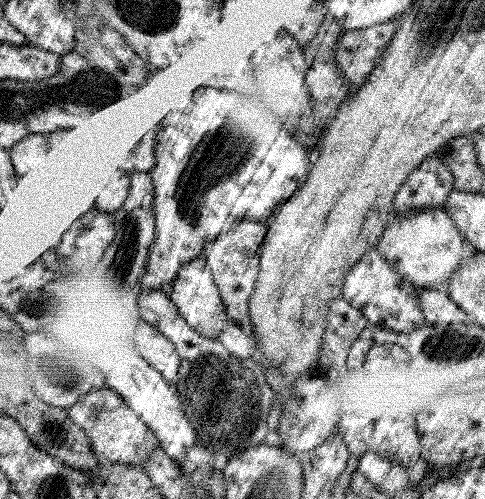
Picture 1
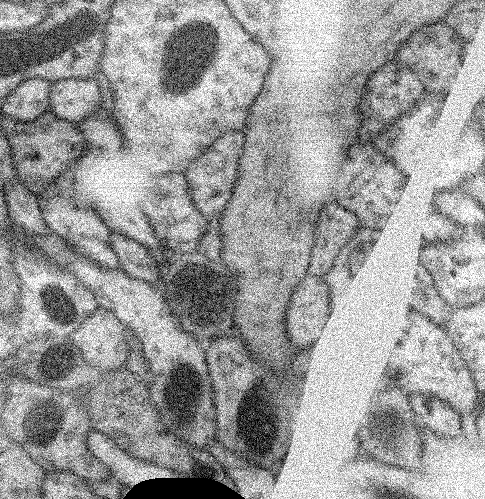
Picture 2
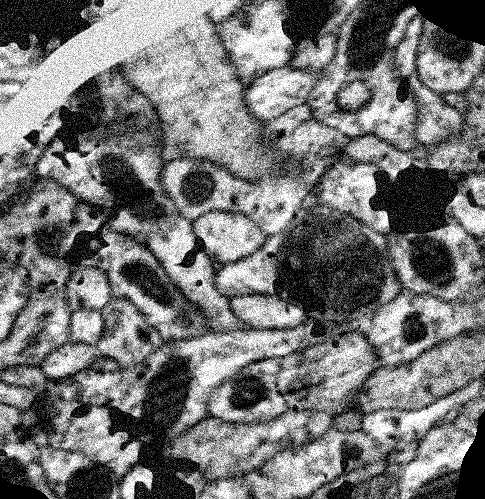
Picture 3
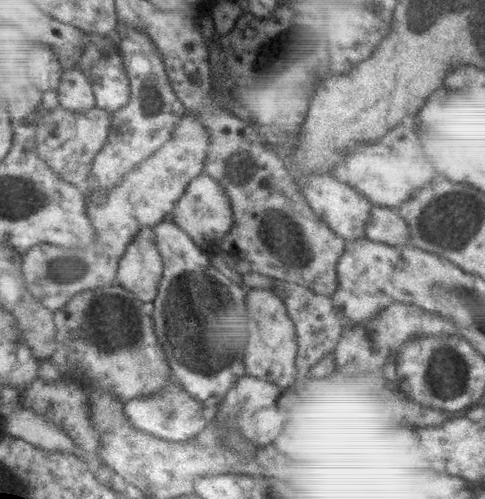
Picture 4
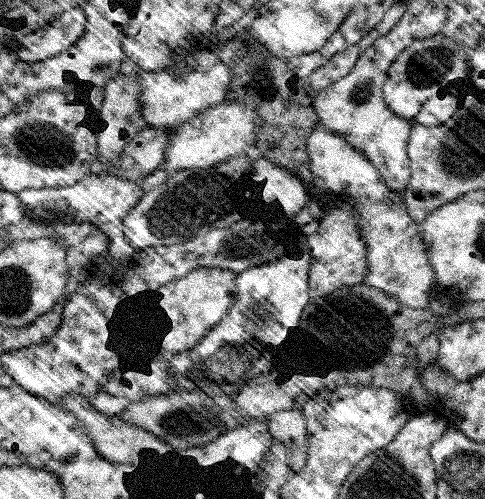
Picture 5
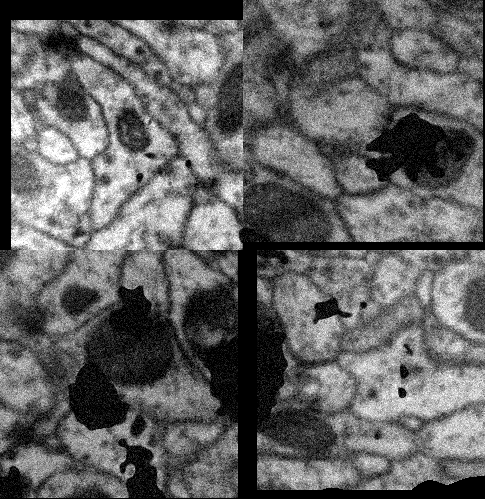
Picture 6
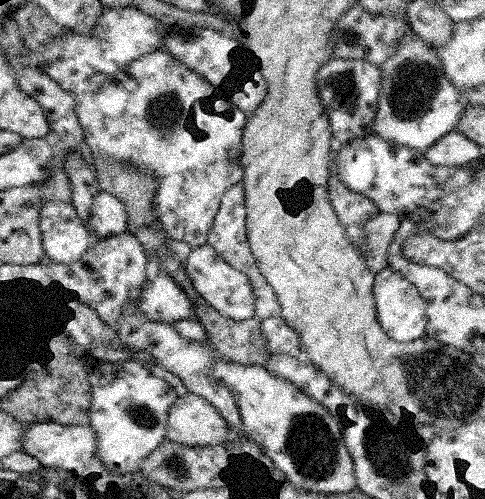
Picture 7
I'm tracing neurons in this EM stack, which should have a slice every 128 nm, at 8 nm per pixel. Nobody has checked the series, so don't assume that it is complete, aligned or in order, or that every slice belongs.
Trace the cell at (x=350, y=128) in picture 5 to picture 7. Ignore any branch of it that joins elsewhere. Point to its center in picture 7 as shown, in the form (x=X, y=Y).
(x=189, y=361)

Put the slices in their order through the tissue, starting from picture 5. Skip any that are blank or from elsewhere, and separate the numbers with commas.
5, 6, 4, 3, 1, 2, 7

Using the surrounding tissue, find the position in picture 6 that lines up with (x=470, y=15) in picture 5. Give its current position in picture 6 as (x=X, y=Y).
(x=24, y=52)

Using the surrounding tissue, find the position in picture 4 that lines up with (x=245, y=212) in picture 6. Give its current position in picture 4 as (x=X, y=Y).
(x=250, y=226)

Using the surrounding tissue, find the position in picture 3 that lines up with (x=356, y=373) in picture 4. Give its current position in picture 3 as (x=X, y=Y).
(x=422, y=128)

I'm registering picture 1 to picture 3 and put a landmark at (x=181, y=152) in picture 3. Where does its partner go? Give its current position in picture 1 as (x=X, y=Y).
(x=271, y=220)

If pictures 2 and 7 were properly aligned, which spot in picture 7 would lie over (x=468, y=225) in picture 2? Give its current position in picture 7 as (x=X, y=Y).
(x=452, y=167)

